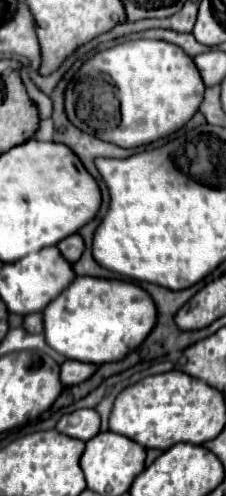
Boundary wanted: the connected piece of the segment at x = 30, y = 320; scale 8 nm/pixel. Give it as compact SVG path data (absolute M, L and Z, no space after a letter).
M30 313L24 317L24 323L22 327L28 331L28 333L42 333L42 325L40 325L40 313Z

